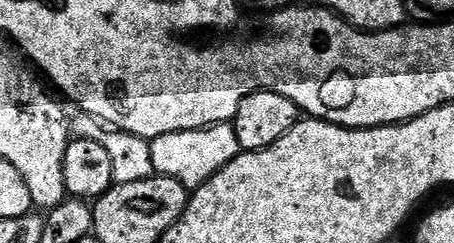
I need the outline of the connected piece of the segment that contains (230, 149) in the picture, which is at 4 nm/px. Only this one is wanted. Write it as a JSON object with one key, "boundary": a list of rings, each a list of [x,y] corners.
{"boundary":[[[234,124],[211,125],[207,129],[194,129],[161,135],[151,141],[151,154],[156,174],[161,177],[172,177],[182,183],[188,191],[200,189],[201,186],[213,179],[241,152],[237,143]]]}

